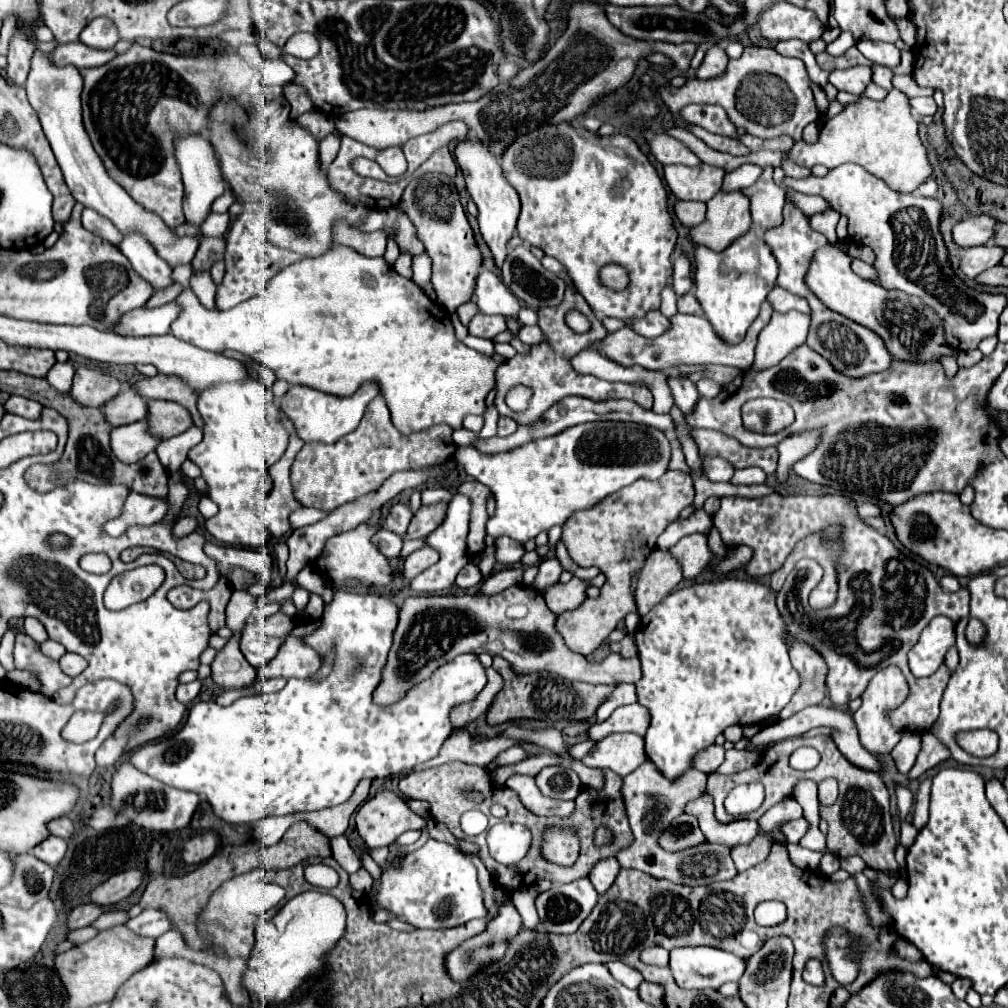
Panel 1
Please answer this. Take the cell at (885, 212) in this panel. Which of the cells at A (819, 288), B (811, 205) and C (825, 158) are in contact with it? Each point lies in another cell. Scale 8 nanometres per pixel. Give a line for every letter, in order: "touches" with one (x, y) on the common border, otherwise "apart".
A: touches (927, 306)
B: touches (812, 195)
C: touches (875, 176)

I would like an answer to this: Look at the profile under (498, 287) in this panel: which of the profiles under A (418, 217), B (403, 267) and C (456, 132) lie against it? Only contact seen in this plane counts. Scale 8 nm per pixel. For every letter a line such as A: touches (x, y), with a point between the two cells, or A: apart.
A: touches (474, 281)
B: apart
C: apart

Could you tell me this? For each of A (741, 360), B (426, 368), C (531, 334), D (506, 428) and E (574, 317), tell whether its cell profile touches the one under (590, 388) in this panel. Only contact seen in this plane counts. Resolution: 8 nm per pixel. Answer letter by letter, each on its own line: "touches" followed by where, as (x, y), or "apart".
A: touches (599, 341)
B: touches (495, 373)
C: touches (542, 335)
D: touches (510, 417)
E: touches (571, 327)

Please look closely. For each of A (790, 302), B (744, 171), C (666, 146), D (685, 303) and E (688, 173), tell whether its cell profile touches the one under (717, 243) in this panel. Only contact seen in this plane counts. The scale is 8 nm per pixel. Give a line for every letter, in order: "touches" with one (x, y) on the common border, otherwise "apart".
A: apart
B: touches (731, 190)
C: apart
D: apart
E: touches (713, 196)

